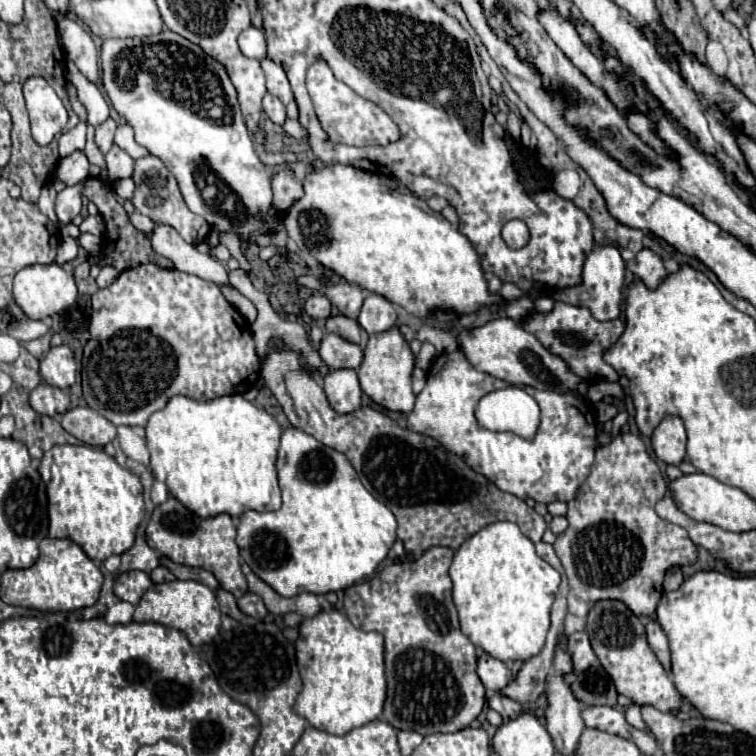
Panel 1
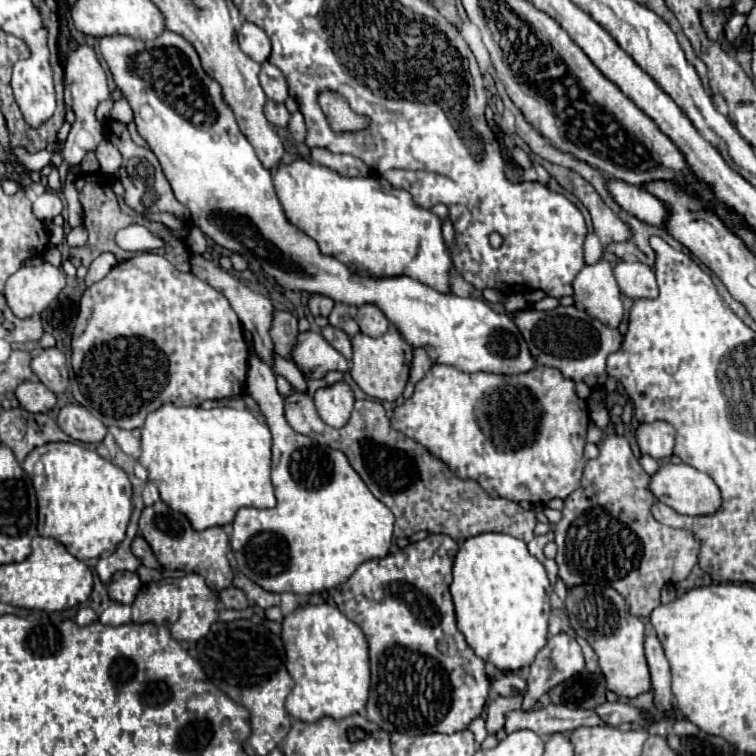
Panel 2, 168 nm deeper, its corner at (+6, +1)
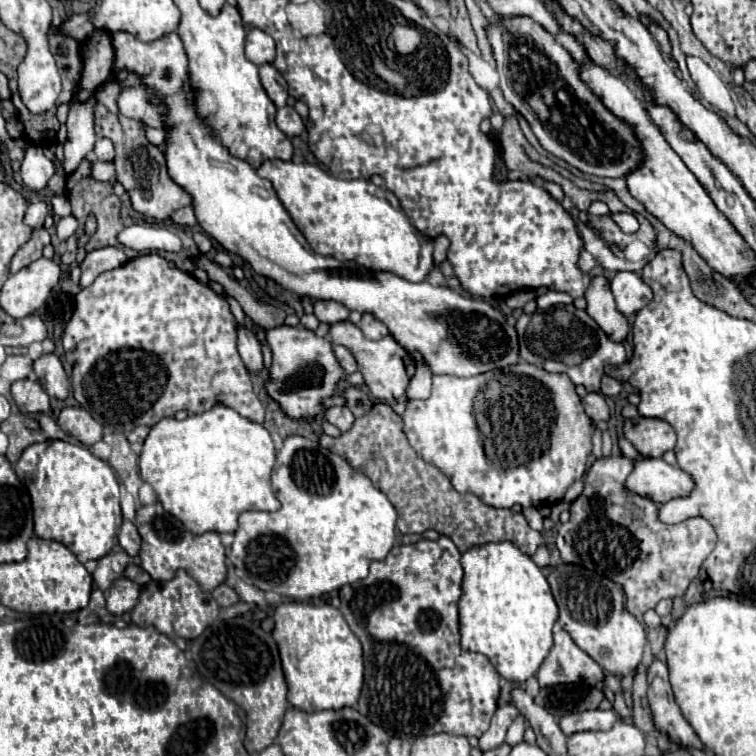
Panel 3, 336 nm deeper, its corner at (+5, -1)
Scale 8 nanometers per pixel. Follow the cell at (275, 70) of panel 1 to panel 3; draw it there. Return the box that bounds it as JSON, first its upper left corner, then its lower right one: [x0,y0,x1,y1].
[259,63,287,108]

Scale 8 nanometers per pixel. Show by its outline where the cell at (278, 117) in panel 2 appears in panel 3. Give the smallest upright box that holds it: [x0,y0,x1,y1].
[277,106,305,136]

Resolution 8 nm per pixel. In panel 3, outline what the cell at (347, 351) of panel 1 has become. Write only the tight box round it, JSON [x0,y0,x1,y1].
[265,324,345,422]

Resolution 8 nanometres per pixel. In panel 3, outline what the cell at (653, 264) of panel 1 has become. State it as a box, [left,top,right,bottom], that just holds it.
[609,272,653,316]

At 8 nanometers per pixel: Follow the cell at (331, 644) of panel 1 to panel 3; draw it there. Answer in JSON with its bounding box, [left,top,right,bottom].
[273,602,363,712]

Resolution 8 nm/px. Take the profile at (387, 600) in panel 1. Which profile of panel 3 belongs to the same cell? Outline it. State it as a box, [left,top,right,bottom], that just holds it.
[339,536,499,742]

